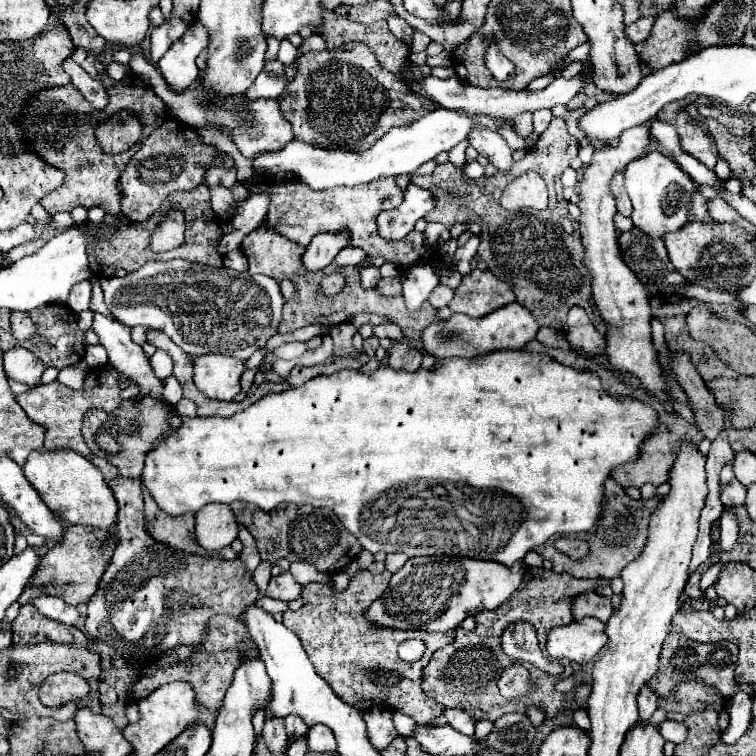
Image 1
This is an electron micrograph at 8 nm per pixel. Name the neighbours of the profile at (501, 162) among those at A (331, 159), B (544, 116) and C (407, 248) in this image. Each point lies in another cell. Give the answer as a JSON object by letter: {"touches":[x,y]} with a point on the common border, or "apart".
{"A":{"touches":[482,127]},"B":"apart","C":"apart"}

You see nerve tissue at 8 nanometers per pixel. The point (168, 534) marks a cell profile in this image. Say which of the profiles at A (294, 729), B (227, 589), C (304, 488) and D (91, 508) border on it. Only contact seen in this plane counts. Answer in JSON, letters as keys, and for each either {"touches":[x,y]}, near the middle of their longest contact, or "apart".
{"A":"apart","B":{"touches":[175,549]},"C":{"touches":[174,516]},"D":"apart"}

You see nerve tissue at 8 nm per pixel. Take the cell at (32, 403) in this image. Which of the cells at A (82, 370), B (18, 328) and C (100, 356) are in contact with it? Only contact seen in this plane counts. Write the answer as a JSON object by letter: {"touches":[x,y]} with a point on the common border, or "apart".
{"A":{"touches":[70,387]},"B":"apart","C":{"touches":[99,367]}}

